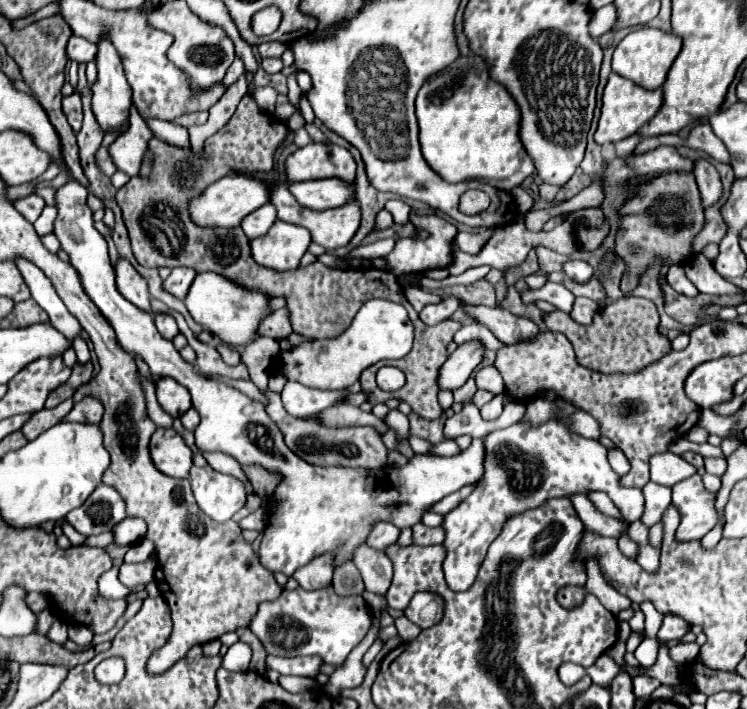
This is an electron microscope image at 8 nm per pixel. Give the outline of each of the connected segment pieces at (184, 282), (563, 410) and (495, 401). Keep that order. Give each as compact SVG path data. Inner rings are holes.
M174 268L172 274L164 280L164 288L168 292L172 292L176 298L184 300L188 294L188 288L192 286L194 278L196 278L196 270L194 268Z
M556 398L558 418L550 418L540 426L518 420L516 424L490 432L484 436L484 474L476 482L472 494L460 502L452 512L444 516L442 528L446 530L446 560L444 574L452 590L468 590L478 574L478 568L486 556L490 542L500 534L502 524L516 514L542 506L550 498L606 492L610 500L620 508L626 521L639 520L644 512L644 496L638 488L622 488L620 476L608 464L608 450L598 440L580 438L568 430L568 416L578 412L578 408L562 398ZM506 446L522 462L524 468L530 468L528 478L522 476L520 482L512 482L512 470L504 464Z
M498 394L492 400L490 400L490 402L482 406L479 410L484 420L494 420L500 416L503 408L503 397L501 394Z

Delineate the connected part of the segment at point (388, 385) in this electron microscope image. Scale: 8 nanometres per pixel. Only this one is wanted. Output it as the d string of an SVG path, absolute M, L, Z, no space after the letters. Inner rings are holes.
M384 366L378 370L378 386L382 390L388 390L388 392L394 392L398 388L404 386L404 372L394 368L394 366Z

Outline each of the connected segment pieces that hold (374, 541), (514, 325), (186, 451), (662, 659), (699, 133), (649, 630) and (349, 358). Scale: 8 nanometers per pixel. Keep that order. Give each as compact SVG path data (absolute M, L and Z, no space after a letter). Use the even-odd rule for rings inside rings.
M378 524L368 536L368 546L374 550L384 550L392 546L398 540L398 536L400 536L400 528L392 524Z
M468 306L464 308L470 316L474 316L480 324L484 324L492 334L504 344L518 344L524 340L532 340L540 334L540 328L524 316L516 316L504 308L488 308L488 306Z
M156 428L150 440L150 454L160 472L172 478L188 478L192 466L192 450L184 438L172 428Z
M664 642L660 643L657 662L649 668L634 668L634 666L624 666L624 672L628 672L628 676L649 676L659 679L663 685L676 685L681 682L682 671L678 665L670 658L669 650L664 646Z
M702 122L698 126L692 128L690 136L688 136L688 142L684 144L692 150L700 150L704 154L708 154L710 158L722 162L722 164L730 164L730 154L726 150L726 146L720 142L720 138L712 132L710 124L708 122Z
M644 608L644 616L646 616L646 636L656 638L656 632L662 626L664 614L660 614L656 608Z
M374 298L358 310L352 326L340 336L332 340L304 342L300 346L294 346L292 352L280 352L278 360L284 366L288 380L320 390L340 390L352 386L368 366L380 360L396 360L406 356L412 348L412 336L412 324L402 304Z

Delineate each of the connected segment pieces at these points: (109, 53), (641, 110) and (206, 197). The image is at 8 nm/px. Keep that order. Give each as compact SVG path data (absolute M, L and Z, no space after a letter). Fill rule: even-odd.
M108 38L98 40L94 62L98 66L98 82L92 86L92 110L98 124L108 132L128 122L132 90L126 82L122 60Z
M612 72L608 78L608 84L604 88L602 116L600 116L594 140L598 144L606 144L606 142L620 142L620 140L636 134L638 128L642 128L644 124L650 122L650 118L660 110L660 106L662 106L662 88L646 90L646 88L640 88L638 84L634 84L632 80Z
M228 174L210 184L204 190L204 194L192 200L192 220L196 220L196 224L204 224L210 228L234 228L240 226L244 216L248 216L250 212L268 202L270 202L270 186L266 182L242 174Z

